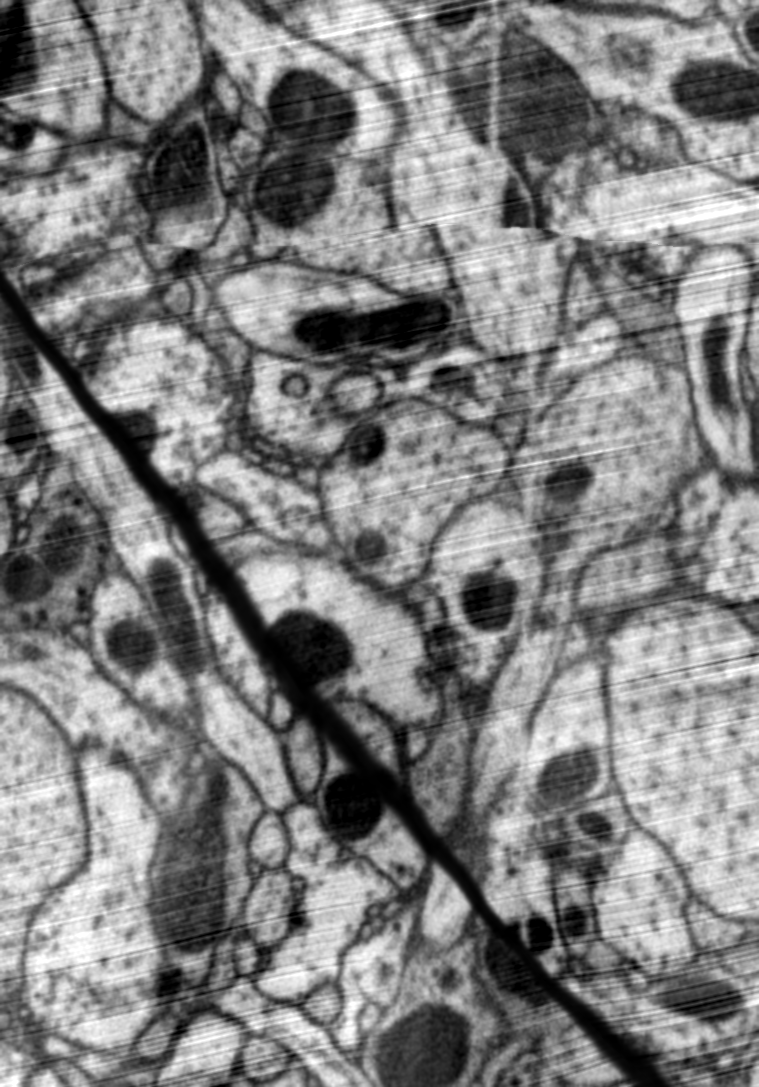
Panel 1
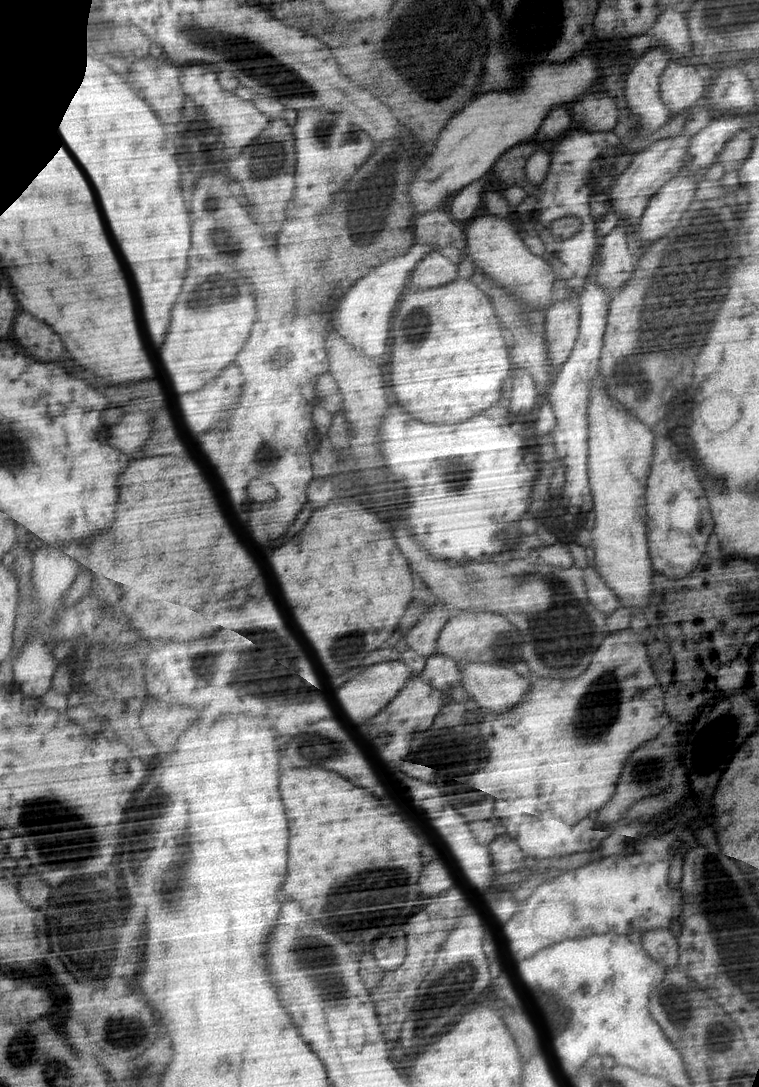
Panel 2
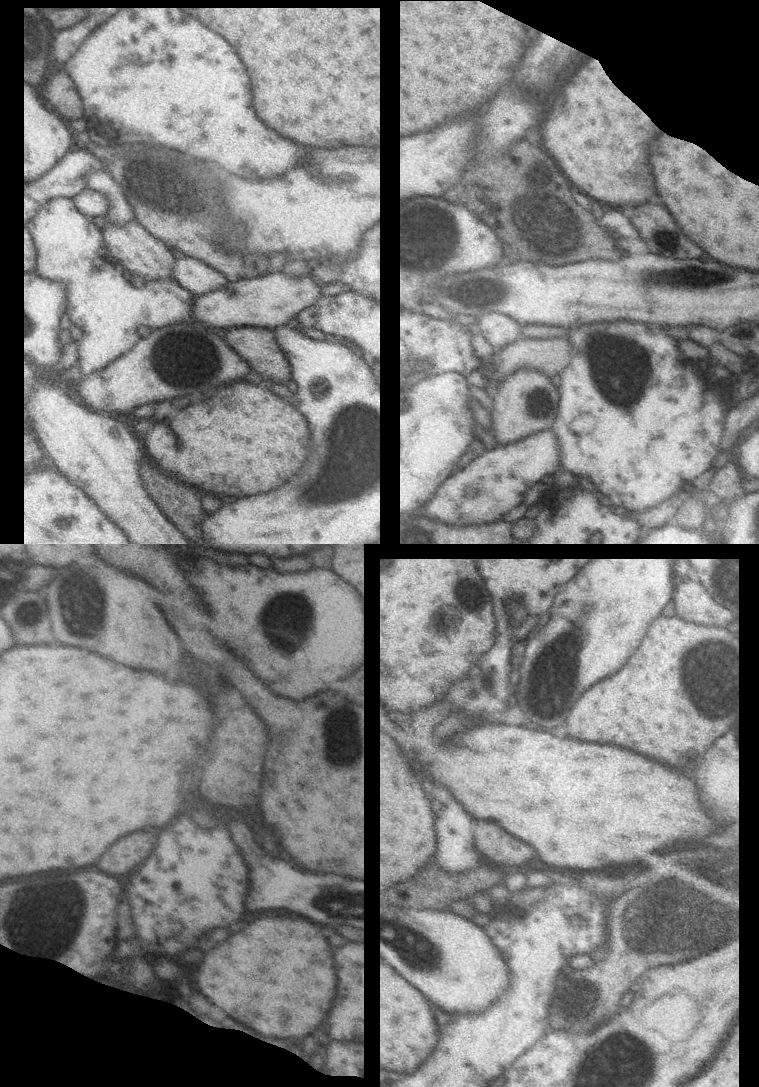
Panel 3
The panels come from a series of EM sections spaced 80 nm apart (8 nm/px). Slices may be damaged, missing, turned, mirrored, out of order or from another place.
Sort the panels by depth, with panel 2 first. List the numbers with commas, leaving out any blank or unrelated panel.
2, 1, 3

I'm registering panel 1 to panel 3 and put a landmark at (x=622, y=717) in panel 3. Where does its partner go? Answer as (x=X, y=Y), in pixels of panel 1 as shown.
(x=413, y=245)

